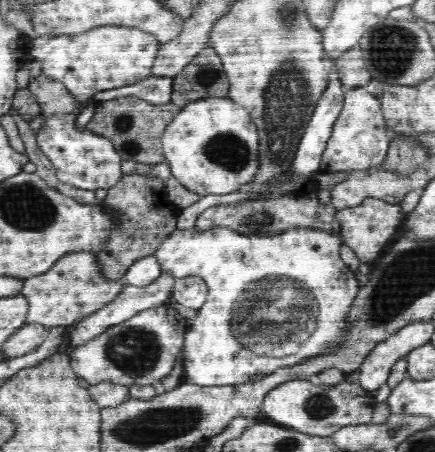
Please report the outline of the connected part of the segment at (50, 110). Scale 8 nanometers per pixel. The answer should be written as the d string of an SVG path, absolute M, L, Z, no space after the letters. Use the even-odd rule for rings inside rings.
M44 73L30 81L27 90L32 92L46 116L69 115L76 109L76 100L64 84L46 77Z

